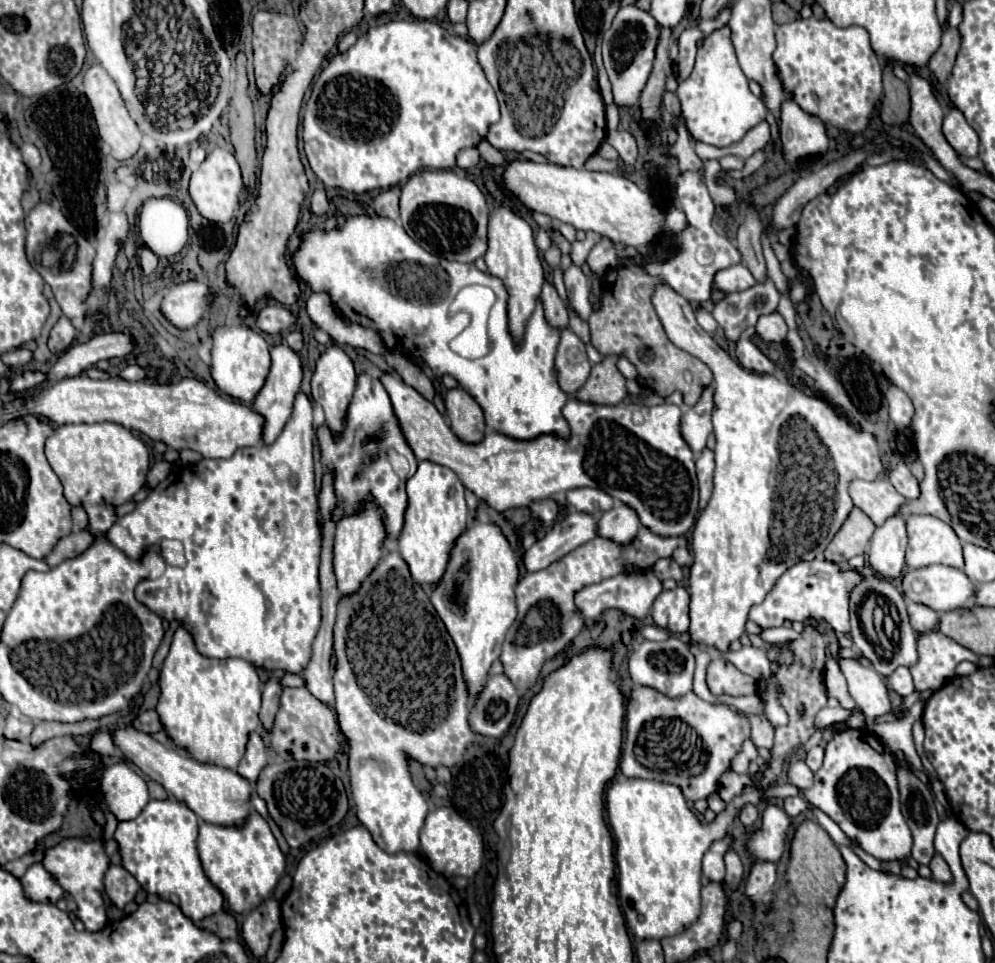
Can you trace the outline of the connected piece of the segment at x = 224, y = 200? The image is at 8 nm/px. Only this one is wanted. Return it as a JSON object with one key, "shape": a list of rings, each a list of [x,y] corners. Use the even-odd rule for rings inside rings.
{"shape":[[[222,147],[212,149],[206,161],[200,165],[198,171],[192,173],[190,179],[190,197],[198,213],[212,223],[228,223],[234,217],[234,211],[238,209],[240,193],[242,193],[242,175],[234,153]]]}

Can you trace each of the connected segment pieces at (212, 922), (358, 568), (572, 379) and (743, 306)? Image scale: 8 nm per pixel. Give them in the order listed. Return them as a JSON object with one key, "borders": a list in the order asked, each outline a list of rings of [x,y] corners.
{"borders":[[[[220,911],[220,913],[216,913],[216,915],[208,917],[208,919],[202,919],[196,925],[206,929],[206,931],[212,931],[212,933],[220,935],[222,939],[238,939],[240,937],[240,929],[238,929],[236,917],[230,911]]],[[[368,501],[368,507],[360,515],[350,515],[344,517],[336,525],[334,533],[334,575],[338,581],[338,591],[342,597],[354,595],[364,579],[374,571],[378,565],[380,557],[384,553],[384,525],[382,525],[382,515],[376,511],[376,505]]],[[[564,327],[560,335],[554,367],[558,373],[558,385],[568,395],[576,395],[576,391],[586,383],[592,371],[592,363],[586,355],[586,345],[568,327]]],[[[766,279],[764,283],[756,283],[754,287],[750,287],[748,291],[738,291],[738,293],[728,293],[720,303],[716,303],[712,315],[714,319],[718,321],[718,325],[722,327],[724,331],[724,337],[732,343],[736,343],[740,339],[740,335],[750,327],[750,325],[756,325],[758,317],[762,315],[770,315],[778,309],[778,301],[780,301],[780,295],[774,287],[774,283],[770,279]]]]}

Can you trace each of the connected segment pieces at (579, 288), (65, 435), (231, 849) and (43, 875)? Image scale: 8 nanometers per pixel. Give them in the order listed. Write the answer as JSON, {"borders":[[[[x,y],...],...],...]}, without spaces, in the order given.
{"borders":[[[[570,265],[566,271],[564,271],[564,283],[566,283],[566,289],[568,289],[568,297],[570,297],[570,303],[572,307],[576,309],[576,313],[584,319],[590,317],[592,313],[592,307],[588,303],[588,291],[590,291],[590,283],[586,279],[586,275],[582,273],[582,269],[578,265]]],[[[108,421],[56,427],[54,433],[46,439],[46,457],[50,467],[62,481],[64,497],[70,505],[80,505],[80,501],[98,481],[106,503],[118,507],[140,491],[150,469],[150,453],[146,445],[138,437],[134,437],[132,431]]],[[[254,809],[248,813],[246,823],[240,827],[222,827],[206,821],[200,823],[196,843],[208,879],[212,879],[212,883],[216,883],[220,891],[224,891],[234,913],[246,913],[252,907],[258,907],[262,899],[266,899],[274,891],[286,867],[284,855],[266,819]]],[[[32,865],[26,875],[20,879],[24,897],[34,903],[56,903],[62,899],[64,889],[58,885],[58,881],[44,869],[44,865]]]]}

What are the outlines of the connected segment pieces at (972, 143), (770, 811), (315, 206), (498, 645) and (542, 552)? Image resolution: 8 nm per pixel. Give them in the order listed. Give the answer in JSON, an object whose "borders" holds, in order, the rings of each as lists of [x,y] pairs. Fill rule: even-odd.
{"borders":[[[[952,107],[948,111],[948,115],[944,117],[942,133],[944,133],[946,141],[956,149],[958,155],[962,155],[962,157],[976,157],[976,153],[978,153],[978,135],[966,123],[966,119],[964,119],[960,109]]],[[[768,805],[762,811],[760,829],[752,831],[746,839],[746,851],[758,859],[778,861],[784,853],[786,833],[792,817],[778,805]]],[[[318,189],[318,191],[312,195],[310,209],[312,209],[314,215],[326,215],[326,213],[328,213],[330,201],[328,201],[328,197],[326,197],[326,189]]],[[[474,519],[452,549],[448,571],[440,587],[432,591],[432,605],[444,621],[462,661],[462,675],[474,703],[484,691],[490,665],[500,657],[504,635],[516,619],[514,585],[518,581],[518,557],[494,523]]],[[[572,511],[564,521],[556,523],[542,539],[538,539],[522,557],[528,573],[542,571],[562,559],[576,547],[588,543],[598,533],[598,519],[590,513]]]]}

